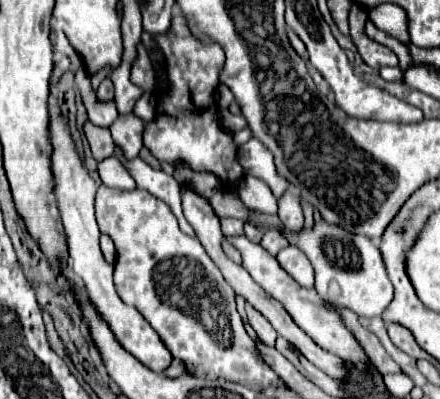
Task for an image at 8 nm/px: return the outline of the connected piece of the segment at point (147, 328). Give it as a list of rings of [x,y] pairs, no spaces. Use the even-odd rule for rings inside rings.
[[[51,96],[51,144],[53,144],[53,154],[51,154],[51,170],[55,174],[55,202],[61,214],[61,222],[67,234],[67,244],[69,244],[69,268],[71,272],[77,276],[81,276],[81,280],[85,282],[85,290],[89,300],[95,304],[97,312],[103,316],[103,320],[107,320],[107,324],[111,326],[115,338],[119,340],[119,344],[131,352],[141,364],[145,364],[147,368],[151,368],[153,372],[161,374],[169,368],[171,364],[171,352],[167,352],[167,346],[163,344],[163,340],[159,338],[159,334],[151,328],[151,324],[147,324],[145,316],[139,314],[139,310],[131,304],[125,304],[121,300],[121,296],[115,290],[115,282],[113,282],[113,264],[109,264],[103,258],[103,252],[99,248],[99,226],[95,220],[95,182],[91,180],[91,176],[87,174],[85,166],[81,164],[77,152],[75,152],[75,144],[69,136],[69,130],[65,124],[57,122],[57,100],[55,96]]]

